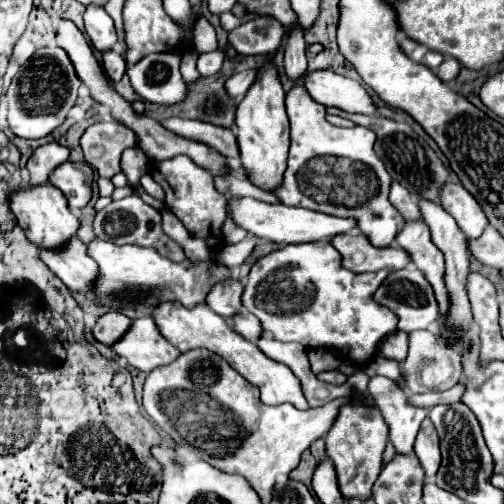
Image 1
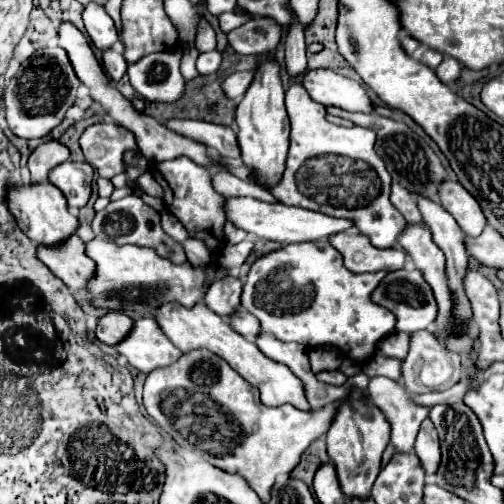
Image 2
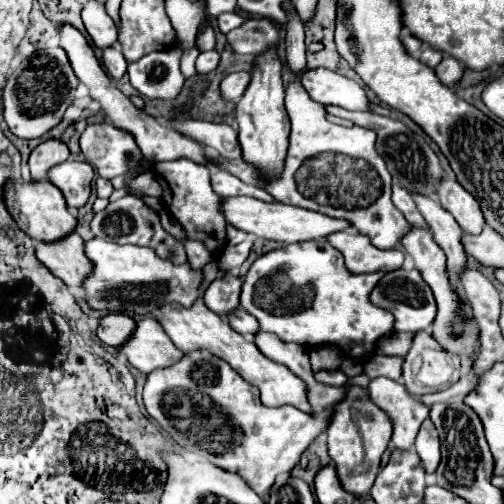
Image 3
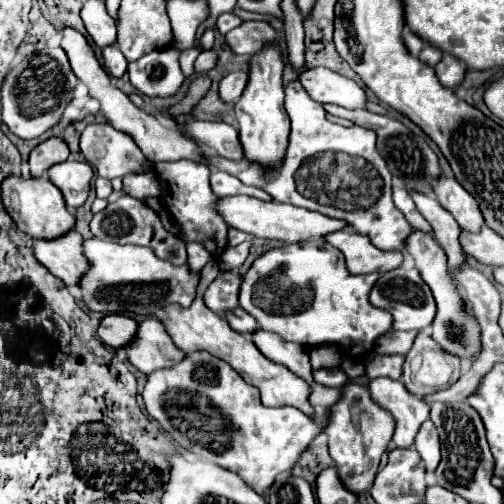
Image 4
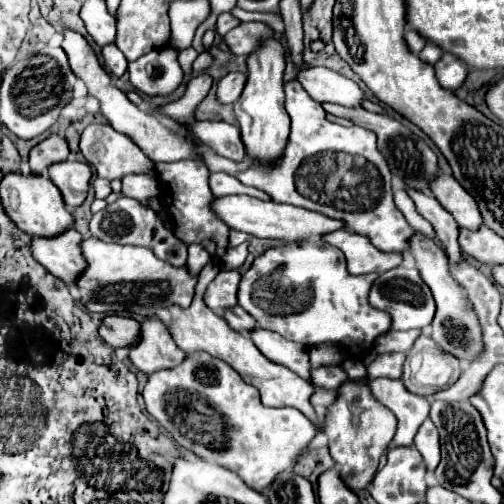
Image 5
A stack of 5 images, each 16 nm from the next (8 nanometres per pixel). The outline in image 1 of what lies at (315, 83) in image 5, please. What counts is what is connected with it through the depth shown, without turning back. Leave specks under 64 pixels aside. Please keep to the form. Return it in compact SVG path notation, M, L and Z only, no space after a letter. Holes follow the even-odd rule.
M310 72L304 76L304 86L308 94L324 106L334 106L350 114L378 114L378 106L372 102L370 94L356 80L350 80L336 72Z

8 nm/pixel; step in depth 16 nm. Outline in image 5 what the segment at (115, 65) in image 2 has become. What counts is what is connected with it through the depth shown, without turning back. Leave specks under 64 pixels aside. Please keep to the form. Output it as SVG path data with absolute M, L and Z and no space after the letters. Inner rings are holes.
M116 44L104 46L104 48L102 48L102 58L104 58L106 70L108 70L112 76L120 78L120 76L126 72L126 64L128 64L128 62L126 62L124 54L118 50Z

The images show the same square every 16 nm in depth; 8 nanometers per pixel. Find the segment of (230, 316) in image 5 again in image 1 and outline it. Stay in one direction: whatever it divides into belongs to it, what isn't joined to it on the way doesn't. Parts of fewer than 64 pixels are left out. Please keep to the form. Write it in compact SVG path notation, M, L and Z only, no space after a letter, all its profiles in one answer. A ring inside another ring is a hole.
M242 310L240 314L236 314L232 318L234 322L234 330L244 336L250 342L258 342L258 338L262 336L262 328L260 328L260 320L256 320L256 316L252 316L248 310Z

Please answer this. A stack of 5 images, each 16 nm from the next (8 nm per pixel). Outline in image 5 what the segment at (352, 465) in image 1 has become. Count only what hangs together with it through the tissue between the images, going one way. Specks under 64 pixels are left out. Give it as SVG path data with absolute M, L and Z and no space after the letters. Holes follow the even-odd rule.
M350 380L344 382L338 390L340 390L338 400L330 404L326 410L324 432L328 436L330 456L336 462L340 478L352 492L360 492L372 484L380 456L386 452L394 436L396 420L392 412L388 412L380 402L372 398L368 384L358 384Z

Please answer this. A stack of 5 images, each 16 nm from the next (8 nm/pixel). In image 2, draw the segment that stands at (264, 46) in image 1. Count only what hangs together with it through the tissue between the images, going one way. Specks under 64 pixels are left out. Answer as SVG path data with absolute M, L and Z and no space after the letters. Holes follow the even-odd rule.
M252 18L240 28L228 32L228 42L238 54L268 54L274 52L282 40L284 28L274 18Z

